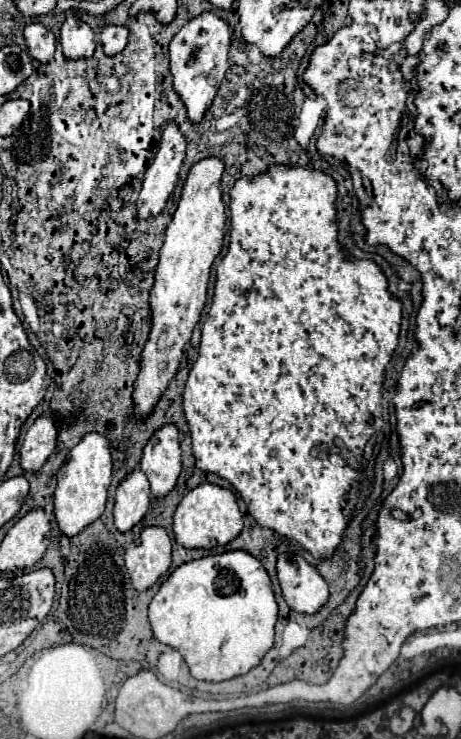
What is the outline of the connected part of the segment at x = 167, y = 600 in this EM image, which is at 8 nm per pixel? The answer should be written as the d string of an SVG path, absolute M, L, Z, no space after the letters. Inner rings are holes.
M225 551L221 555L207 555L193 559L177 567L167 581L161 583L157 595L149 605L149 621L159 643L177 649L195 679L201 681L225 681L245 675L257 667L263 655L273 645L277 601L273 595L273 583L263 563L247 551Z

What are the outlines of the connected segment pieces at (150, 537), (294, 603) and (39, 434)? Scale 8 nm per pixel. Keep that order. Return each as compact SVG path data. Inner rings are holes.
M145 527L139 541L133 541L125 551L125 567L137 591L149 589L171 567L171 539L163 527Z
M281 553L277 557L277 577L279 577L279 585L281 585L287 605L299 613L309 613L309 615L317 613L329 597L329 589L327 589L325 579L303 557L295 557L295 555L287 557L287 555L291 555L291 553Z
M49 411L35 419L29 427L23 447L21 447L21 467L25 471L39 471L47 457L55 451L57 445L57 425L55 411Z

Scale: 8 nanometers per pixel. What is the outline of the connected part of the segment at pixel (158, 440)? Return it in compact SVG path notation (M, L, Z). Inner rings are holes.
M169 423L153 433L141 457L141 471L151 483L155 497L165 497L177 483L181 473L181 447L179 429Z

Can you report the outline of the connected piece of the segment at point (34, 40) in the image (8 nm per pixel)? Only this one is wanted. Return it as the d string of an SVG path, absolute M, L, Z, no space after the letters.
M33 21L25 25L25 43L29 47L29 53L39 63L47 63L53 59L55 53L55 35L39 21Z

